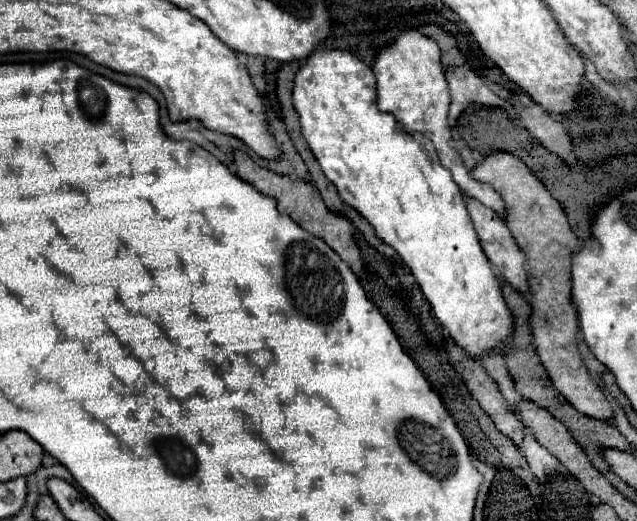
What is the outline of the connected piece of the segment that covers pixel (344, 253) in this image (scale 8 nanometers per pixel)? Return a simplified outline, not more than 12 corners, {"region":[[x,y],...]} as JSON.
{"region":[[233,152],[237,174],[361,276],[351,222],[305,180]]}

